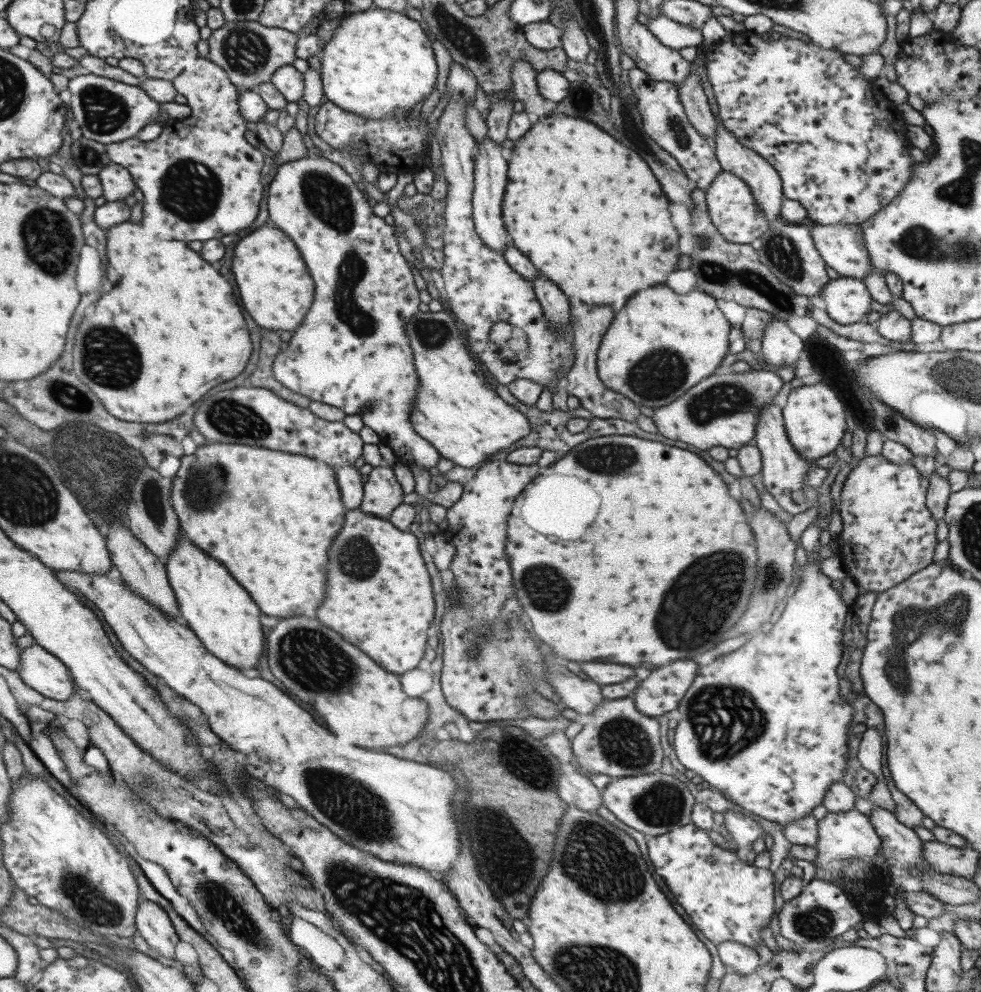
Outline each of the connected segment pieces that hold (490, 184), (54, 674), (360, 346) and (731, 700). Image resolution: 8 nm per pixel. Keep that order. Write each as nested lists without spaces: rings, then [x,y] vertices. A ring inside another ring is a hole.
[[[490,136],[482,141],[476,140],[476,159],[474,159],[474,190],[473,190],[473,223],[478,236],[488,248],[504,254],[504,248],[515,246],[512,237],[504,227],[502,217],[502,200],[508,184],[508,162],[504,158],[503,148],[498,146]]]
[[[35,642],[22,649],[20,666],[16,671],[28,688],[48,698],[66,702],[79,689],[74,679],[70,680],[68,669],[59,658]]]
[[[308,156],[300,158],[300,160],[292,160],[278,166],[277,173],[275,174],[270,186],[268,188],[268,212],[270,218],[276,222],[276,226],[280,230],[284,230],[294,244],[300,250],[302,259],[306,262],[306,268],[310,271],[312,281],[314,281],[314,301],[306,320],[302,322],[302,326],[292,334],[291,340],[288,341],[286,350],[282,350],[276,357],[272,367],[272,373],[278,382],[282,383],[287,389],[292,392],[301,394],[308,397],[311,401],[323,402],[330,406],[342,409],[347,415],[358,414],[362,416],[362,421],[365,426],[375,431],[375,434],[381,438],[381,442],[390,446],[399,462],[407,466],[420,466],[424,470],[432,468],[438,464],[441,456],[436,450],[434,445],[430,444],[426,439],[418,435],[413,428],[410,414],[412,414],[412,402],[416,398],[416,390],[420,386],[418,381],[418,373],[416,373],[416,366],[414,365],[414,352],[410,347],[410,337],[407,333],[407,325],[410,320],[414,318],[419,310],[420,295],[414,281],[414,274],[412,269],[408,266],[409,258],[404,258],[400,253],[398,241],[393,232],[393,224],[388,219],[383,219],[374,215],[373,207],[370,206],[368,200],[364,196],[364,192],[356,187],[356,183],[352,177],[340,167],[337,163],[330,161],[322,156]]]
[[[818,517],[802,532],[800,544],[806,550],[808,561],[804,564],[802,579],[800,579],[794,595],[788,598],[786,607],[776,624],[774,624],[774,628],[770,632],[766,632],[766,634],[762,632],[762,634],[754,636],[748,646],[742,646],[742,648],[737,648],[734,652],[726,653],[725,655],[722,654],[711,664],[698,666],[698,674],[690,688],[688,688],[684,698],[680,700],[677,708],[680,711],[681,720],[675,728],[674,750],[682,766],[701,776],[704,781],[710,783],[712,789],[717,789],[734,805],[738,805],[756,816],[770,820],[770,822],[777,822],[781,826],[786,826],[786,824],[792,824],[796,820],[811,816],[814,808],[823,804],[824,796],[828,793],[828,790],[834,784],[843,783],[846,771],[846,758],[850,754],[848,728],[852,726],[854,708],[850,704],[844,704],[846,700],[840,698],[840,688],[838,688],[840,686],[840,678],[838,678],[838,672],[836,671],[838,666],[840,666],[840,662],[842,662],[842,652],[844,651],[842,636],[844,636],[844,624],[850,606],[842,601],[840,592],[832,587],[832,579],[820,572],[820,562],[823,561],[820,558],[820,548],[822,548],[822,545],[820,545],[820,534],[822,534],[824,525],[822,518]]]

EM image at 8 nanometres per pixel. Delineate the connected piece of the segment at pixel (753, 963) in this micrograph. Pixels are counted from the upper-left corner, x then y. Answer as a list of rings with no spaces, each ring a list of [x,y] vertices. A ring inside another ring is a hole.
[[[722,942],[717,945],[721,961],[729,969],[740,974],[750,974],[760,966],[760,957],[753,948],[738,942]]]

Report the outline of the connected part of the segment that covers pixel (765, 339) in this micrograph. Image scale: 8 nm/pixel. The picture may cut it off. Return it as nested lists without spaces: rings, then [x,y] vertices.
[[[776,318],[767,325],[761,341],[761,352],[764,353],[766,363],[779,366],[780,369],[788,366],[796,367],[800,354],[807,349],[807,342],[794,334],[786,321]]]

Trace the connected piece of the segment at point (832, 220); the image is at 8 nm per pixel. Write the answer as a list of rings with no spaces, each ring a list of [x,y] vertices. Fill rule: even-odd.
[[[736,36],[736,46],[732,42],[722,42],[720,46],[716,43],[716,48],[712,52],[707,50],[705,66],[719,106],[718,116],[720,116],[722,124],[740,140],[744,148],[754,150],[756,154],[765,158],[766,162],[770,162],[780,175],[782,190],[786,198],[800,202],[813,222],[824,224],[824,226],[828,226],[828,224],[864,224],[882,206],[888,206],[904,190],[906,182],[910,182],[910,178],[914,176],[916,164],[910,155],[911,143],[907,135],[908,124],[899,116],[898,108],[877,91],[874,81],[864,78],[864,75],[856,67],[844,59],[843,53],[839,50],[822,48],[822,46],[791,37],[782,37],[779,40],[772,39],[772,41],[766,42],[762,40],[762,42],[756,42],[756,46],[752,46],[752,44],[748,44],[746,36]]]

